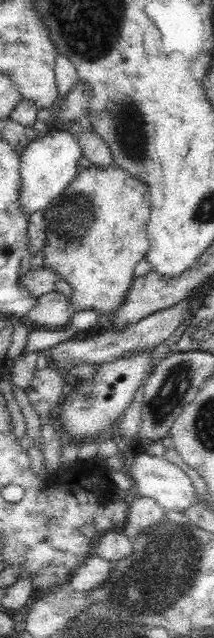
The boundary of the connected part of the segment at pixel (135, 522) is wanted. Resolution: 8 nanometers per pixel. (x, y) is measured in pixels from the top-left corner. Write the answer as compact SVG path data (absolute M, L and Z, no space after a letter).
M134 495L127 502L127 528L122 531L127 536L142 534L145 528L163 523L166 520L166 511L153 499Z

